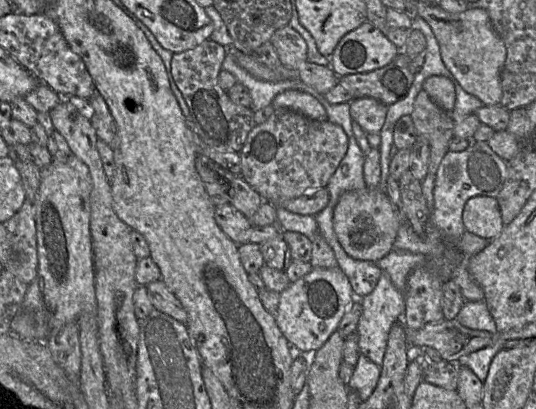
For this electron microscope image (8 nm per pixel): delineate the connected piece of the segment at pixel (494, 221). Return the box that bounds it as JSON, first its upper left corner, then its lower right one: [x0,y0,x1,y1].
[462,195,504,241]

